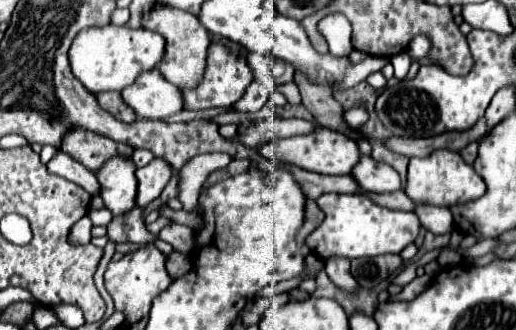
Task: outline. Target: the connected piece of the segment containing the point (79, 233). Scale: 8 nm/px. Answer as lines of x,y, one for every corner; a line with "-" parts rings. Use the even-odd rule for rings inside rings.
84,215
70,231
70,243
76,243
76,245
86,245
90,243
90,229
92,229
92,221
88,215

